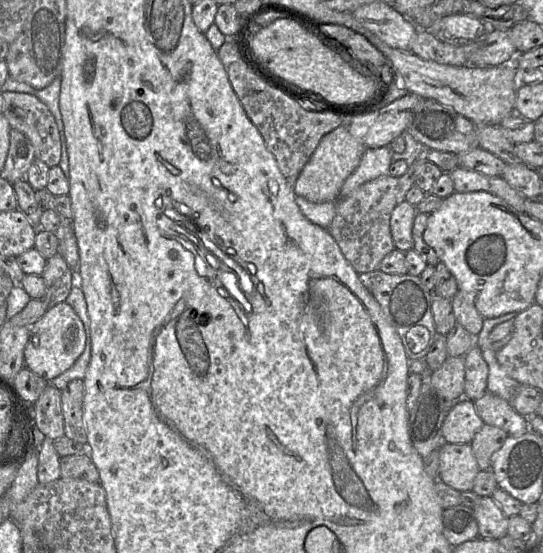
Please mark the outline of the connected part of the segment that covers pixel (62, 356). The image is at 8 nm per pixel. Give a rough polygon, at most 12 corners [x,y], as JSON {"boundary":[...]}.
{"boundary":[[66,302],[30,326],[24,365],[47,382],[85,348]]}

